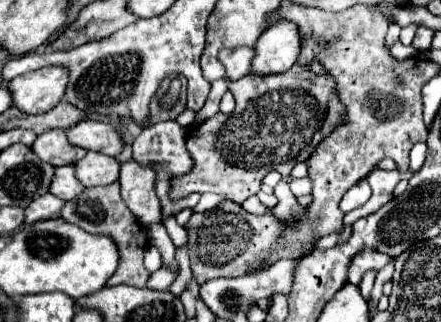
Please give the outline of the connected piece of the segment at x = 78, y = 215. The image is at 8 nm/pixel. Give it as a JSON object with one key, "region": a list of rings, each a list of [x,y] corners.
{"region":[[[112,183],[106,187],[88,187],[80,197],[70,199],[64,209],[62,209],[62,219],[66,219],[68,223],[76,223],[78,227],[92,231],[92,233],[106,233],[110,237],[114,237],[114,241],[118,243],[120,249],[120,263],[116,273],[110,277],[108,285],[132,285],[132,287],[146,287],[148,283],[148,269],[144,267],[144,249],[148,247],[148,239],[142,231],[140,221],[136,219],[136,215],[126,207],[122,195],[120,195],[120,183]]]}

